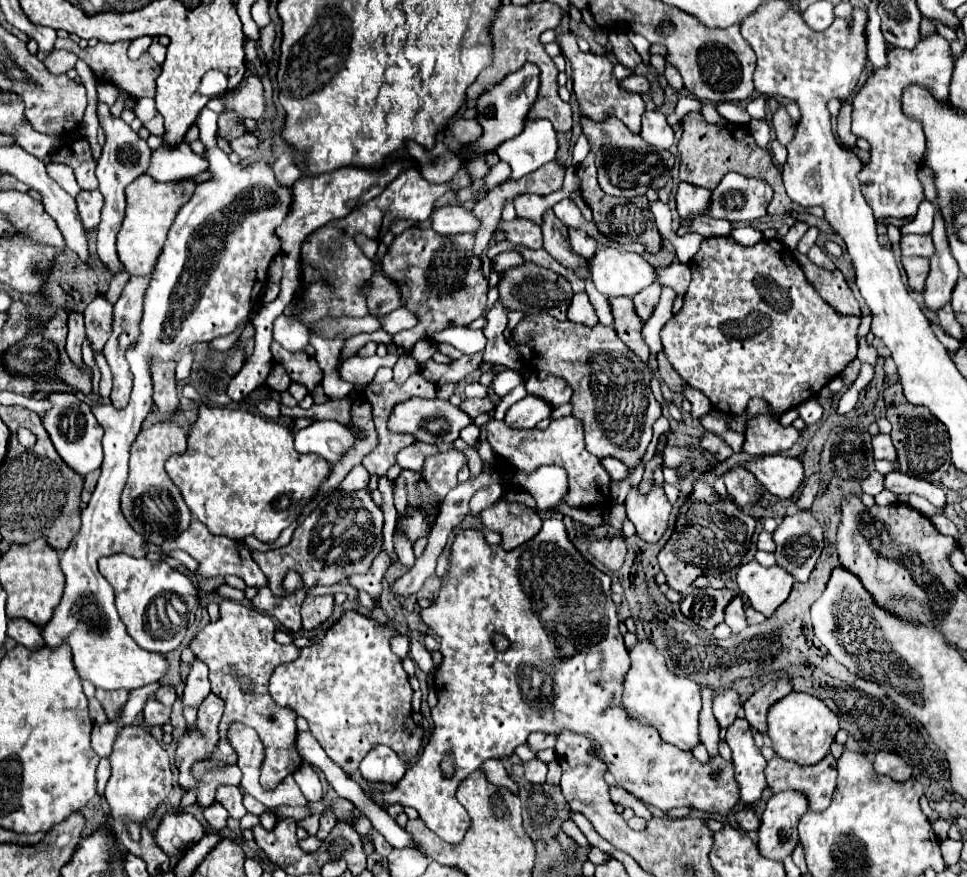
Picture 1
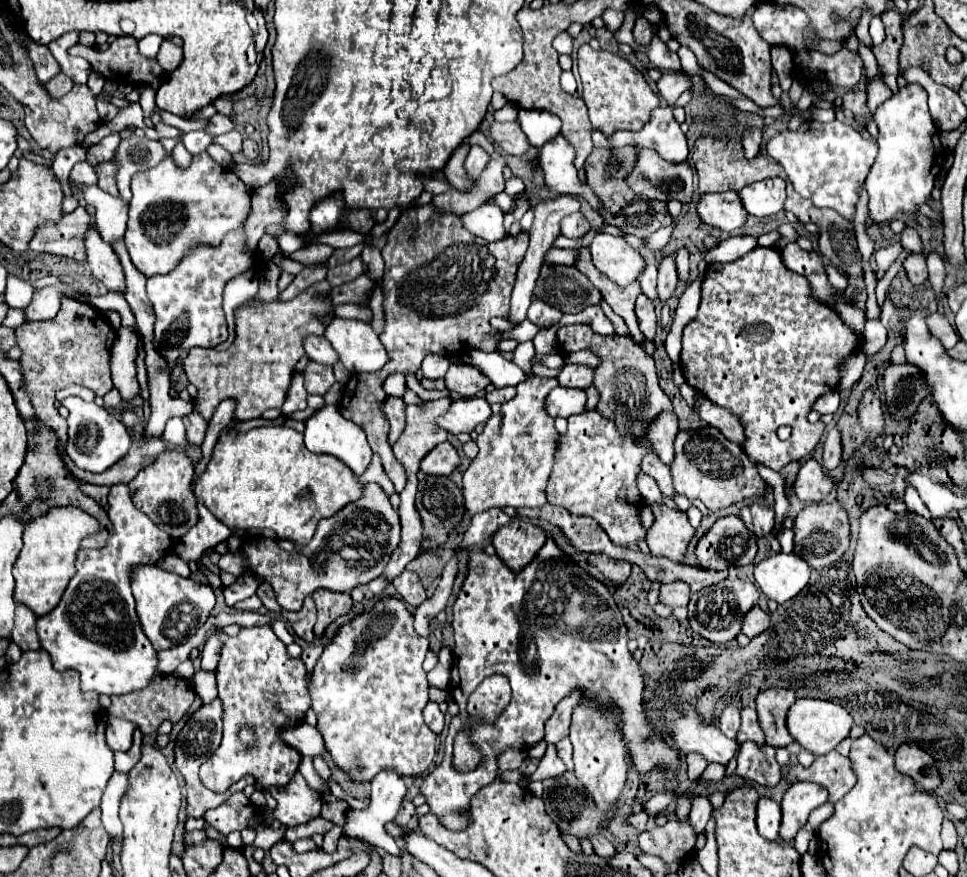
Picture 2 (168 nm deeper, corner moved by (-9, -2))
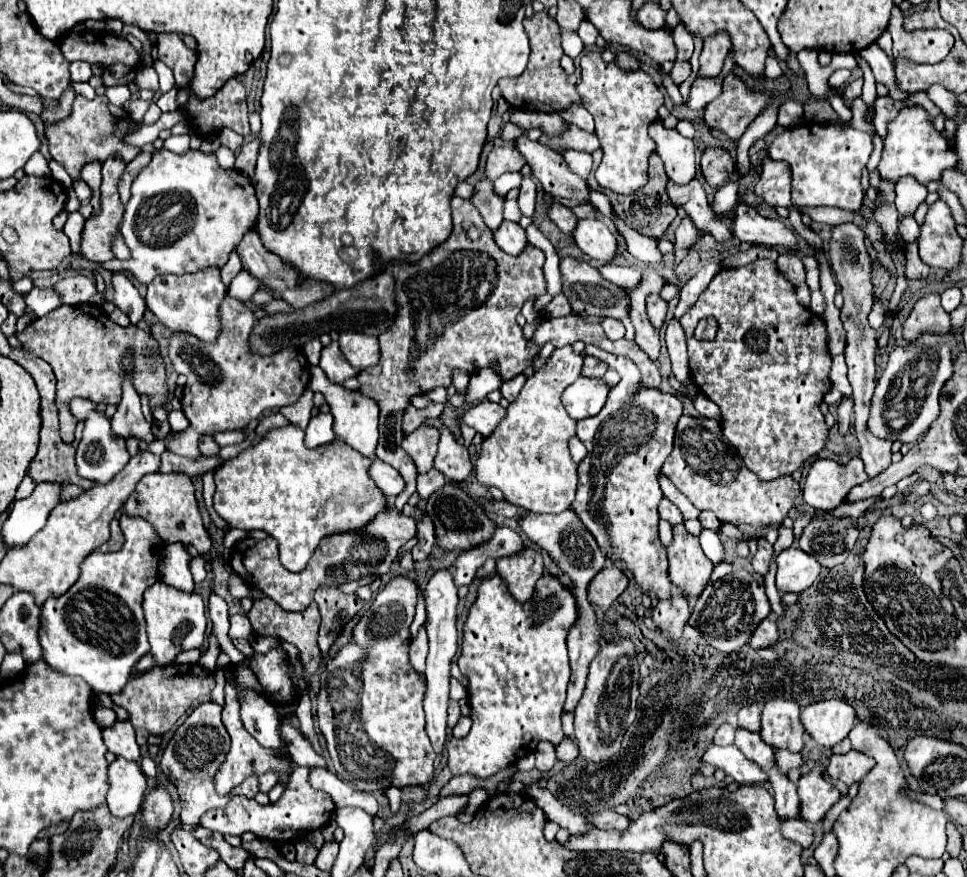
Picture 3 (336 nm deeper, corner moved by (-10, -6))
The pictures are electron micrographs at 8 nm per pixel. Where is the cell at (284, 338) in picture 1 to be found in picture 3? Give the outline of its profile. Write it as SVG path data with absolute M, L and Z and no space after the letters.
M331 342L329 346L325 346L321 350L321 362L319 366L323 368L323 372L327 374L327 378L331 382L345 382L347 378L355 378L361 370L355 366L349 366L349 362L345 362L345 356L339 356L339 342Z

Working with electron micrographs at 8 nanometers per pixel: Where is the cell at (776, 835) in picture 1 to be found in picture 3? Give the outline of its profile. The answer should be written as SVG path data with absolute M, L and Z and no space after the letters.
M819 764L807 774L803 774L797 784L801 798L801 820L819 822L829 812L829 808L843 796L831 780L823 778L823 774L825 766Z

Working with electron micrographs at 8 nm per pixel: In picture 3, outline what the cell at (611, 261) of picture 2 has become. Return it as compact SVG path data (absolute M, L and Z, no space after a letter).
M603 218L579 220L573 230L573 240L593 260L611 260L617 252L617 240Z

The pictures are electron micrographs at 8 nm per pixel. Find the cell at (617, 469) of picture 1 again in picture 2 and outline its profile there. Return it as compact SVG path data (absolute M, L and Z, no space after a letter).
M640 472L640 474L638 474L638 478L636 478L636 484L638 484L640 494L642 494L650 504L652 504L652 502L662 502L662 492L658 490L658 486L656 486L656 480L654 480L654 478L650 478L648 474Z

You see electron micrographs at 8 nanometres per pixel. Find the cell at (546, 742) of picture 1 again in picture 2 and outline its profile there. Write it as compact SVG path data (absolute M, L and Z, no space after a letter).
M572 692L568 698L564 698L552 718L546 722L546 734L544 734L544 740L546 744L556 744L560 742L562 738L568 736L568 728L570 728L570 714L574 710L574 706L580 702L580 692Z

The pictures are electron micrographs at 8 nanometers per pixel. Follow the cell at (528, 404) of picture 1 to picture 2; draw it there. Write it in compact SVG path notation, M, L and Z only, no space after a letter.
M554 388L552 394L548 394L546 398L546 410L552 418L562 416L562 418L570 418L572 414L580 414L584 412L584 404L586 404L586 392L582 390L564 390L564 388Z

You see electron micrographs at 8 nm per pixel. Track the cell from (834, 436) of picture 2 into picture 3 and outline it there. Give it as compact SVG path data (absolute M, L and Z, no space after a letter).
M843 396L841 402L839 402L839 406L837 406L837 424L839 424L839 432L841 432L841 434L847 434L851 422L853 422L853 402L851 402L851 398Z

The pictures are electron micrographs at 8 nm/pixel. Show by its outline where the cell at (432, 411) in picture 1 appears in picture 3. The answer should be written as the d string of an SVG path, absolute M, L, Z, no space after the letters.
M483 400L481 404L467 408L467 410L463 412L463 416L459 418L457 424L465 422L467 426L475 428L479 434L483 434L483 436L487 438L489 434L493 434L493 430L495 430L497 424L503 420L503 416L505 416L505 408L503 408L501 404Z

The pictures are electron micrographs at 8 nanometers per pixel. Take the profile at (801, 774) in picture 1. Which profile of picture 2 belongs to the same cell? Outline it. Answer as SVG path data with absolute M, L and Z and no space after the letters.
M836 750L816 758L810 768L804 768L802 764L788 766L784 778L788 780L788 784L816 782L824 786L828 790L830 804L836 804L840 798L844 798L856 782L850 768L850 758L840 756Z

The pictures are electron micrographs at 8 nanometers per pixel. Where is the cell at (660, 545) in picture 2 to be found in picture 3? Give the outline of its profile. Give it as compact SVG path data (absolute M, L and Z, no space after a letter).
M685 526L673 528L673 544L667 548L669 554L669 578L687 598L699 598L709 586L713 572L711 560L703 554L699 538L689 534Z

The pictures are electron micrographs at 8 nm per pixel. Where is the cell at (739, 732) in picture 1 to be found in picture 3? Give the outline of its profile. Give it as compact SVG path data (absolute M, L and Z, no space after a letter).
M757 704L741 708L739 714L737 714L739 726L745 728L745 730L751 730L751 732L759 732L759 716L761 716L761 710L759 710Z

